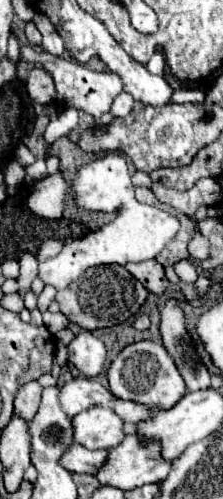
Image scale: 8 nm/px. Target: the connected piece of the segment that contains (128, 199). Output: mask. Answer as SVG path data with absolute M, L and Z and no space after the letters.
M107 153L105 157L99 157L93 163L81 167L73 189L75 189L77 203L83 209L115 213L117 217L115 221L109 221L99 231L89 233L87 237L81 237L71 245L65 245L57 257L39 263L41 281L53 285L55 289L65 289L69 283L77 281L87 267L93 267L93 265L111 265L111 263L125 265L129 261L153 259L179 231L179 221L175 215L163 209L143 205L135 199L133 195L135 187L127 171L125 157L119 153Z

